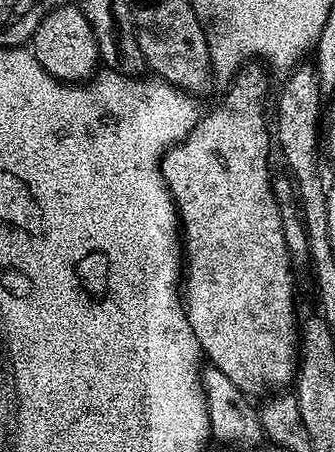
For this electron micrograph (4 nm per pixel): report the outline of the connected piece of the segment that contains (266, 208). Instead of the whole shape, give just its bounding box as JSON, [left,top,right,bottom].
[161,61,299,397]

